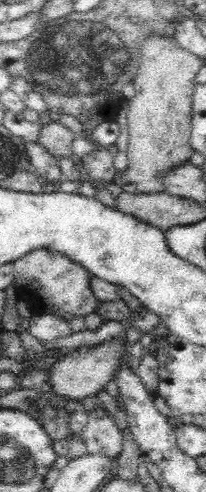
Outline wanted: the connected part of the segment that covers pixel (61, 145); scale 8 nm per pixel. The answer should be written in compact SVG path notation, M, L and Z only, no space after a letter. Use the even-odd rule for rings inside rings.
M59 120L50 121L39 130L38 141L57 159L70 156L79 161L72 151L75 136L72 130L61 124Z

